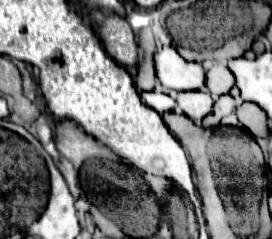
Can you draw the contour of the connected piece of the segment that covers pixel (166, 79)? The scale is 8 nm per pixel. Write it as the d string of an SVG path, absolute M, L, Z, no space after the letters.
M171 44L157 48L155 72L159 82L169 90L201 90L205 86L203 66L181 58L181 54Z

